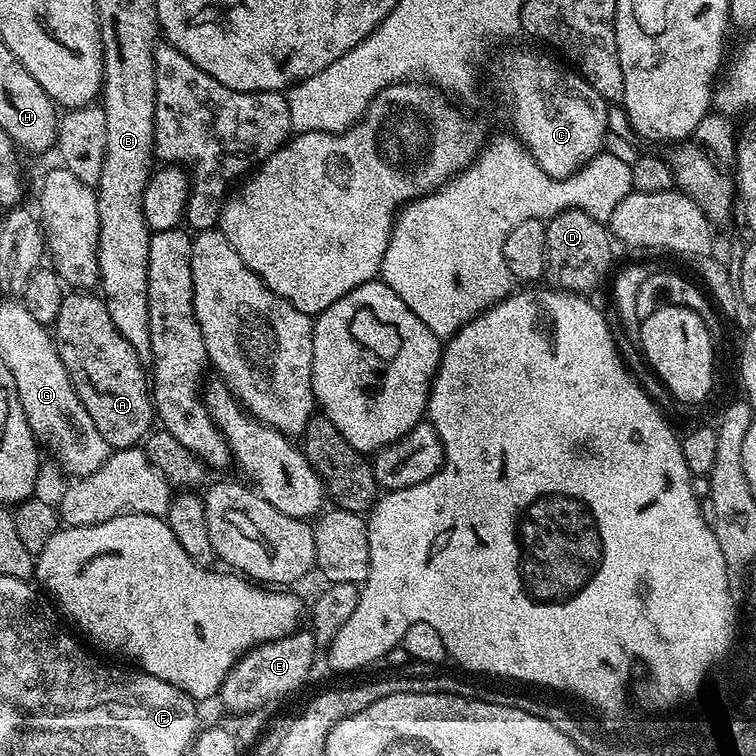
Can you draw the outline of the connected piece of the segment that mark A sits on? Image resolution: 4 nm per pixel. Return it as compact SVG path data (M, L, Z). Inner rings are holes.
M72 290L65 295L62 306L58 309L58 318L54 325L56 349L62 358L62 366L66 366L66 374L70 378L70 382L82 402L82 406L86 406L86 414L90 414L90 419L94 422L94 426L98 426L98 434L102 434L102 438L106 438L109 449L134 448L149 435L150 429L153 427L151 424L154 424L154 405L150 391L150 376L146 371L145 361L134 350L134 346L130 346L130 342L126 342L126 338L122 338L122 334L118 334L118 326L114 326L114 318L110 318L110 310L106 310L103 299L99 295L92 295L96 294L88 290Z

